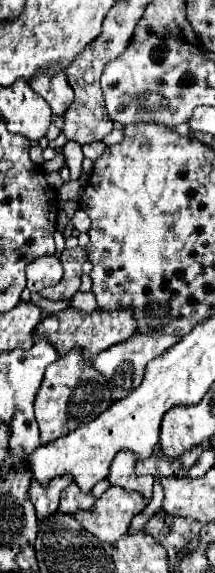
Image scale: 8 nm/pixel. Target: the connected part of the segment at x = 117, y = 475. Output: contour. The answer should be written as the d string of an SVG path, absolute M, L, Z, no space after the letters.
M121 450L115 456L113 464L111 464L111 472L109 472L107 480L111 482L111 486L121 486L127 492L143 494L143 498L149 502L153 498L153 482L155 482L155 478L153 476L141 476L139 478L135 474L133 466L135 466L133 452Z

